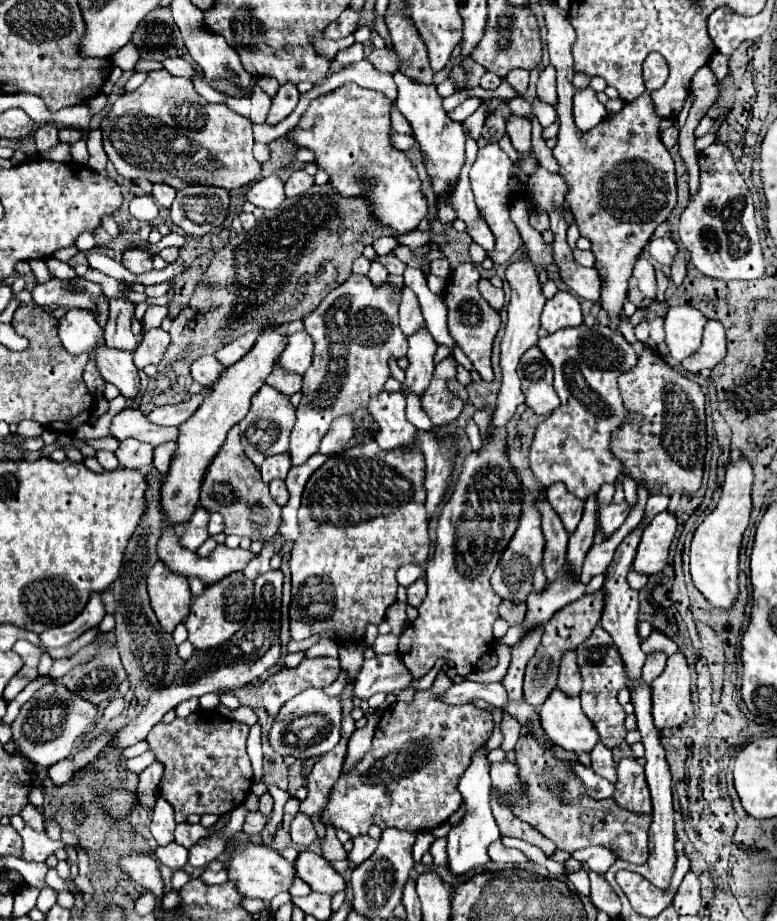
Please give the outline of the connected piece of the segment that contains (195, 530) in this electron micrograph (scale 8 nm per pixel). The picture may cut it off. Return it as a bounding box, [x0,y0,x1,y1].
[181,506,209,552]

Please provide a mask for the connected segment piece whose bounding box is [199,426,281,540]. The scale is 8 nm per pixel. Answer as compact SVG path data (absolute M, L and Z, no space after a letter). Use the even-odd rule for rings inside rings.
M237 426L229 430L221 452L217 452L213 464L209 464L209 472L205 472L205 480L201 482L201 506L209 512L221 512L225 518L225 534L247 536L251 540L265 540L277 534L277 526L281 522L281 508L271 498L269 486L263 484L259 470L245 456L241 440L241 432Z

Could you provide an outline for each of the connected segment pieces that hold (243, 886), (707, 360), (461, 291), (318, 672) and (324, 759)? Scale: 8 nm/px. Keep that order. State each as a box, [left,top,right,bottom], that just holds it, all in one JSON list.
[[225,844,295,902],[681,320,727,374],[445,264,501,382],[263,658,339,716],[301,706,355,816]]

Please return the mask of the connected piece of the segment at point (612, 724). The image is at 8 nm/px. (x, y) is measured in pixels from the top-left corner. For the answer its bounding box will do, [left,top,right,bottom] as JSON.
[577,626,627,748]

